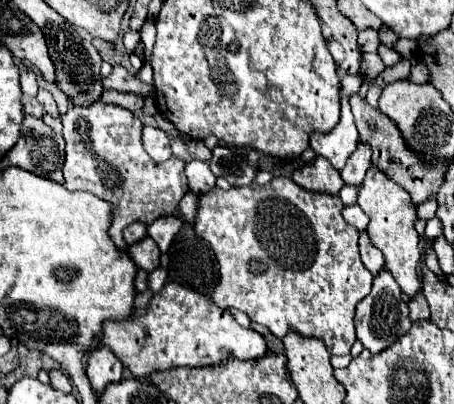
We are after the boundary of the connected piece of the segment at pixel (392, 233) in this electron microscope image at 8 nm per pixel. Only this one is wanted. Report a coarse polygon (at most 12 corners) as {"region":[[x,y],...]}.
{"region":[[370,166],[358,206],[400,290],[422,288],[416,204]]}

